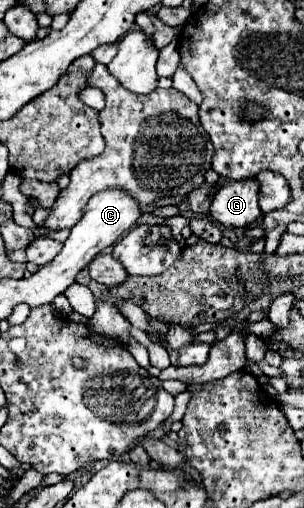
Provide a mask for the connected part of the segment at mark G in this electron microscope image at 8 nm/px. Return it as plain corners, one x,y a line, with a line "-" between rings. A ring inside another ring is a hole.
256,180
224,184
214,196
210,216
214,222
232,228
246,228
256,222
262,216

